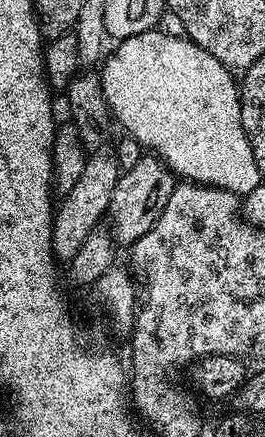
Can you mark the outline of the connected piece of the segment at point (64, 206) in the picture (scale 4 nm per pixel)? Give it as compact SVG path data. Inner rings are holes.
M88 155L85 170L77 177L77 182L69 194L65 194L57 204L51 221L51 246L56 261L71 260L81 250L81 242L93 234L93 230L100 227L101 221L107 215L107 207L113 198L113 186L119 181L121 169L115 161L114 155Z

